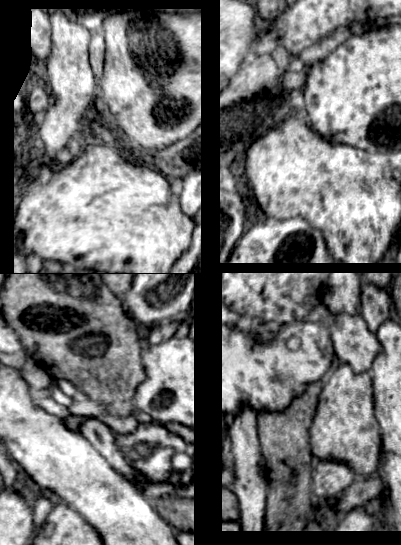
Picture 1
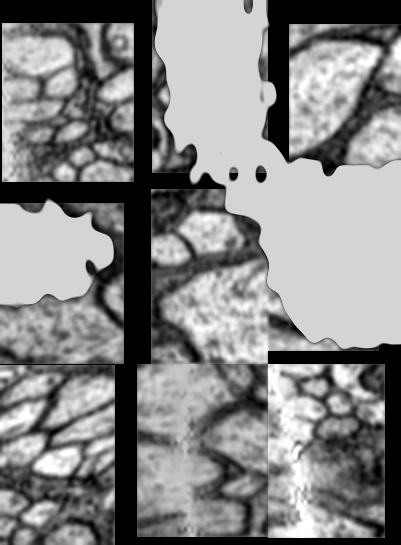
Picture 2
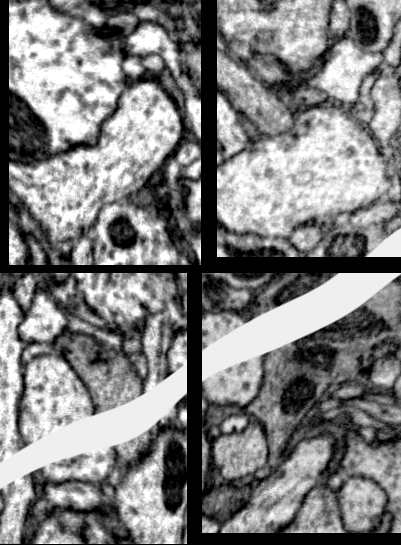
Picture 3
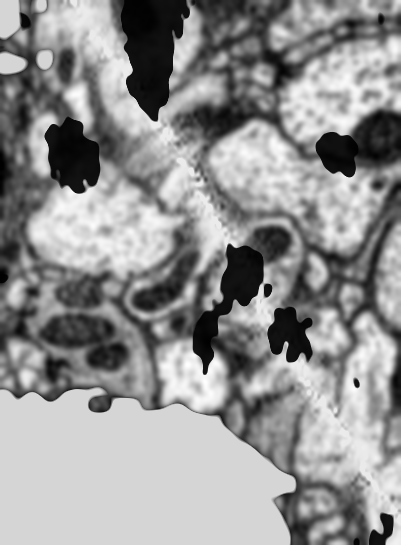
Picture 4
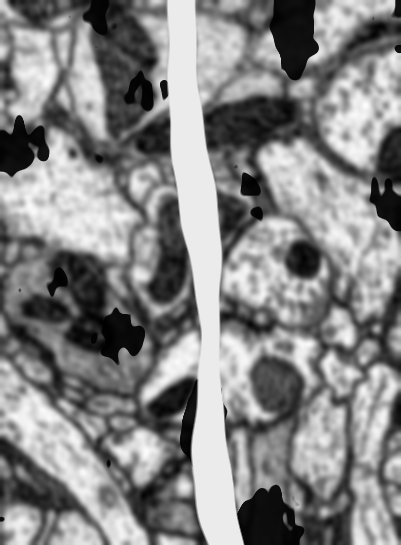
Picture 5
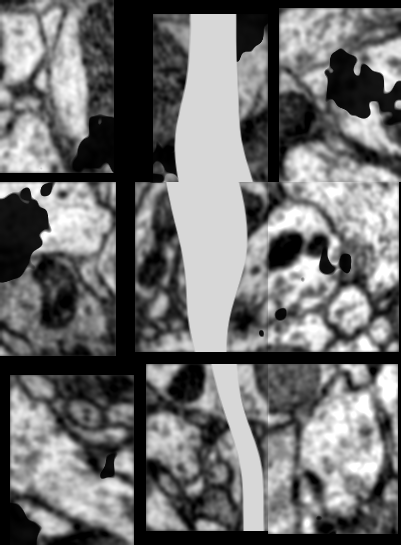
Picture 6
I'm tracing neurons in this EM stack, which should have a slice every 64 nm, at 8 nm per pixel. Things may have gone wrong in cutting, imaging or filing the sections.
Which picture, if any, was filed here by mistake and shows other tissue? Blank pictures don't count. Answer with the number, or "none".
2

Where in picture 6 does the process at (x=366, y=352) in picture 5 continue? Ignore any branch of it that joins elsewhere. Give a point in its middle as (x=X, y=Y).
(x=381, y=328)

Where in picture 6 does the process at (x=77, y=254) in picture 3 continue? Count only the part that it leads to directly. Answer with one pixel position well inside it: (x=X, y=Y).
(x=350, y=312)

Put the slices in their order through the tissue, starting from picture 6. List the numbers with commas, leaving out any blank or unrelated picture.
6, 5, 1, 4, 3

